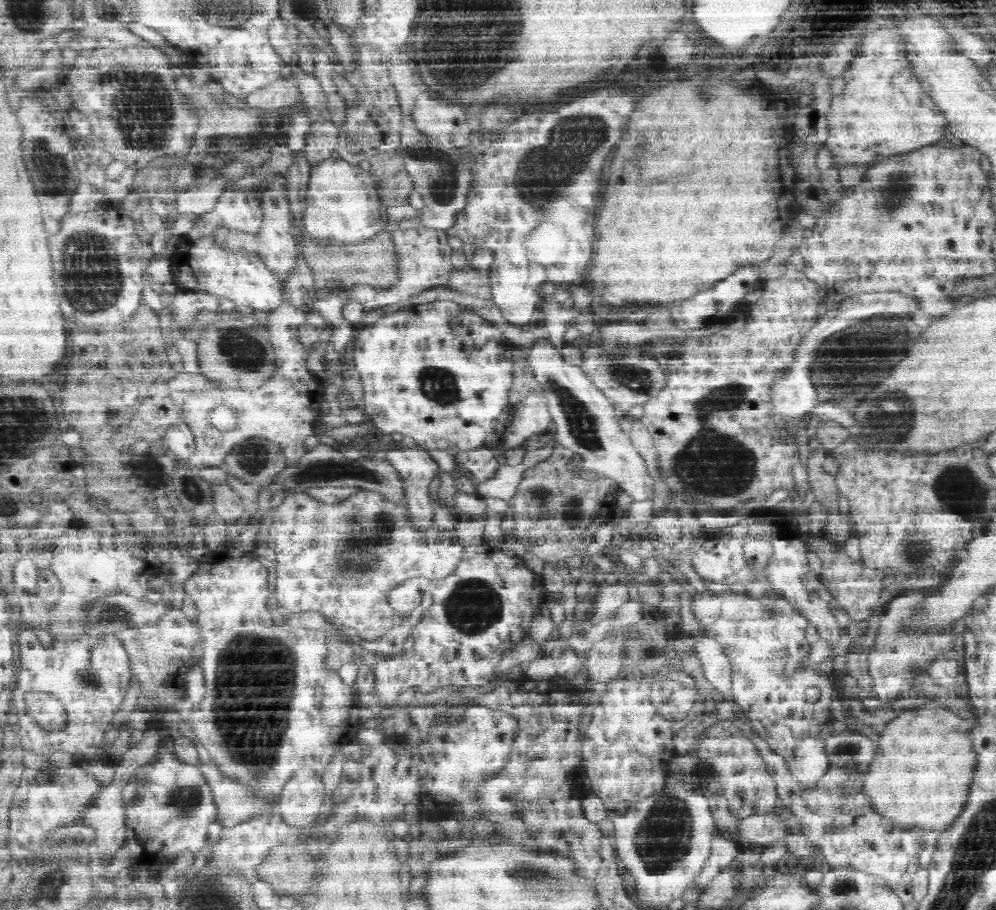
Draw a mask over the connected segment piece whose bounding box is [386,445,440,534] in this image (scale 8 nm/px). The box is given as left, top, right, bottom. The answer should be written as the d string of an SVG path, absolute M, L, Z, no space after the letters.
M420 445L394 447L386 456L402 473L408 485L408 523L414 533L427 534L434 528L434 508L429 497L428 485L440 466L432 458L430 449Z

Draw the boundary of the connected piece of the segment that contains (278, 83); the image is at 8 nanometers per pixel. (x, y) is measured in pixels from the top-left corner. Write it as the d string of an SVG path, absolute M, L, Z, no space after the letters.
M307 61L300 65L292 66L293 72L288 76L282 75L276 78L274 82L268 83L264 88L256 92L252 92L248 96L248 100L244 106L255 109L277 109L296 105L303 101L302 91L300 91L299 78L296 78L298 70L301 70L302 75L313 76L314 70L311 62Z

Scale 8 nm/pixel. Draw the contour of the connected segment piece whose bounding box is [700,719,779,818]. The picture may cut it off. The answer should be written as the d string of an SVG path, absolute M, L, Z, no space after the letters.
M722 719L716 722L714 728L706 734L706 738L702 740L700 758L704 760L704 764L718 766L714 772L718 772L721 776L720 783L725 795L729 797L730 812L734 812L734 816L746 818L756 812L764 814L764 812L774 810L774 806L778 804L779 796L774 775L768 770L764 756L758 752L754 740L740 728L740 725L736 726L736 722L732 719Z

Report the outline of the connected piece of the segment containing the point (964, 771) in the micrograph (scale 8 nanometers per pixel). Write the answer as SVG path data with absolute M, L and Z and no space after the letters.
M930 706L913 707L911 709L904 709L901 711L900 716L897 716L894 720L891 720L885 728L880 731L880 740L878 740L878 754L876 754L876 760L869 764L870 772L868 772L868 778L866 778L866 792L872 796L874 800L874 806L878 812L882 812L884 815L888 815L898 825L906 827L924 826L924 828L946 828L950 826L956 816L960 816L968 804L968 796L970 796L970 788L972 788L972 780L974 780L974 774L978 770L978 764L980 764L980 755L974 750L972 746L972 738L970 738L970 732L974 730L974 722L972 726L968 724L966 718L960 718L958 714L954 714L950 708L930 708Z

